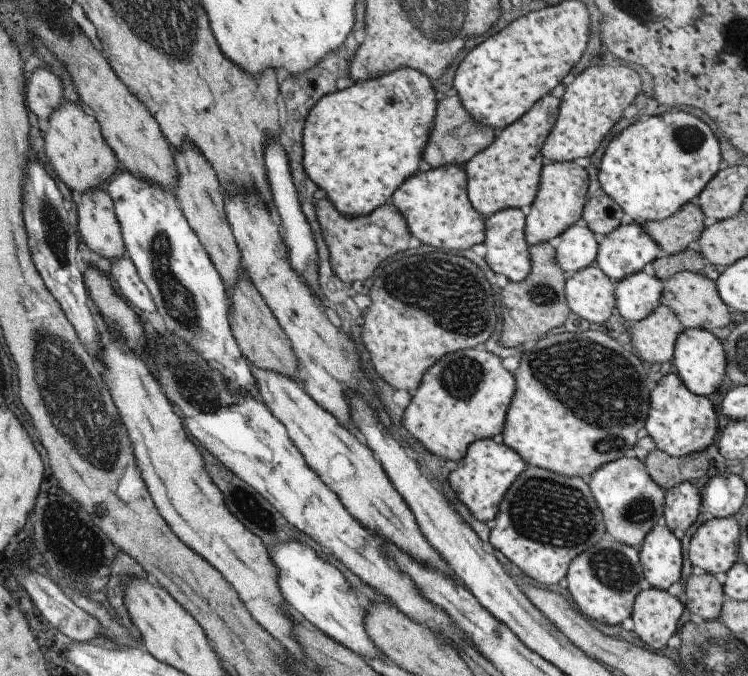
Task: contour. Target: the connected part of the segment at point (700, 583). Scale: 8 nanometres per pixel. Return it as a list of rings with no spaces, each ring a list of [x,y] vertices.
[[[705,573],[688,577],[682,599],[692,614],[711,621],[720,618],[721,608],[727,597],[718,579],[710,573]]]

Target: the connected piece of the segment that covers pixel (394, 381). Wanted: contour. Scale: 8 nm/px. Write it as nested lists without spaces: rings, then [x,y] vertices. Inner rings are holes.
[[[372,288],[370,292],[367,289],[367,293],[372,304],[363,315],[362,340],[370,352],[376,374],[394,389],[402,388],[413,393],[420,386],[422,376],[440,358],[456,350],[476,346],[476,336],[460,336],[460,332],[448,332],[444,322],[416,308],[416,301],[404,304],[404,300],[384,292],[384,288]]]

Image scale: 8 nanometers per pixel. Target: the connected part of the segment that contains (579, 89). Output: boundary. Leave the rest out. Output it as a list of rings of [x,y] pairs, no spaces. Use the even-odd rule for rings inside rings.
[[[596,65],[580,72],[570,84],[566,85],[560,98],[558,120],[548,133],[542,146],[543,158],[547,162],[572,162],[577,158],[592,156],[604,137],[618,120],[622,120],[628,108],[642,90],[642,76],[635,70],[622,65]]]

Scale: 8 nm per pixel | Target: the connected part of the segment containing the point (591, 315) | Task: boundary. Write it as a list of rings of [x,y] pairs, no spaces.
[[[598,265],[575,272],[567,277],[564,289],[570,311],[590,324],[604,324],[616,306],[615,283]]]

